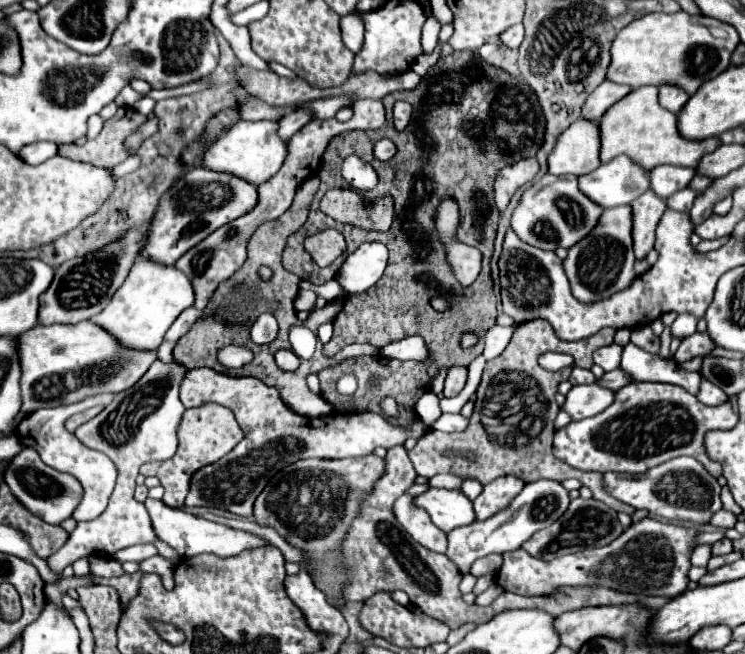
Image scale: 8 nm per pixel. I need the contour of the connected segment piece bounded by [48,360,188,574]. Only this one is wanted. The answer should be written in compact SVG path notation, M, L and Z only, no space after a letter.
M156 360L132 388L118 392L114 400L98 416L94 416L92 420L88 420L76 430L76 436L84 446L106 454L116 464L118 480L106 512L100 514L96 520L80 522L76 530L70 534L70 538L66 540L66 544L48 558L48 564L56 574L62 574L62 570L70 562L76 562L82 556L88 556L88 554L114 556L122 548L128 548L134 544L146 544L146 542L154 544L160 556L172 562L180 560L178 554L170 550L170 546L162 546L162 542L158 542L158 536L154 534L154 528L144 504L134 500L134 488L136 488L136 476L142 464L150 460L168 460L176 454L178 420L186 410L178 394L186 372L188 368L174 360L168 364L162 360Z

